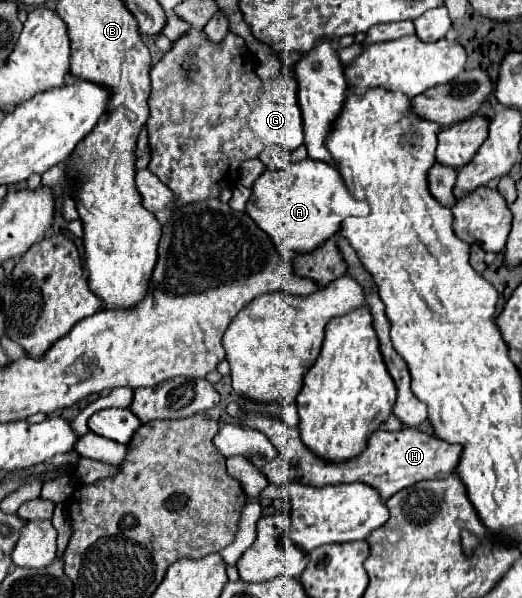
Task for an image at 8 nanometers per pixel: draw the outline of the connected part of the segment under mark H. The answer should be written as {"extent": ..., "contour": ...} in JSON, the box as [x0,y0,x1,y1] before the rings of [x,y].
{"extent":[228,404,462,500],"contour":[[[236,404],[228,406],[228,414],[232,418],[240,418],[242,424],[252,426],[260,432],[264,432],[278,448],[280,458],[274,462],[266,462],[258,456],[250,456],[250,460],[266,474],[268,482],[274,484],[292,484],[292,482],[302,482],[308,486],[330,486],[330,484],[348,484],[348,482],[364,482],[368,486],[374,486],[384,500],[400,492],[402,488],[408,488],[420,480],[440,480],[452,474],[460,462],[462,456],[462,446],[458,444],[448,444],[440,438],[428,436],[416,428],[402,428],[398,432],[388,432],[388,430],[378,430],[368,438],[368,446],[362,454],[340,462],[324,462],[322,458],[314,456],[300,440],[298,428],[288,428],[282,420],[278,418],[268,418],[262,414],[242,414]]]}

